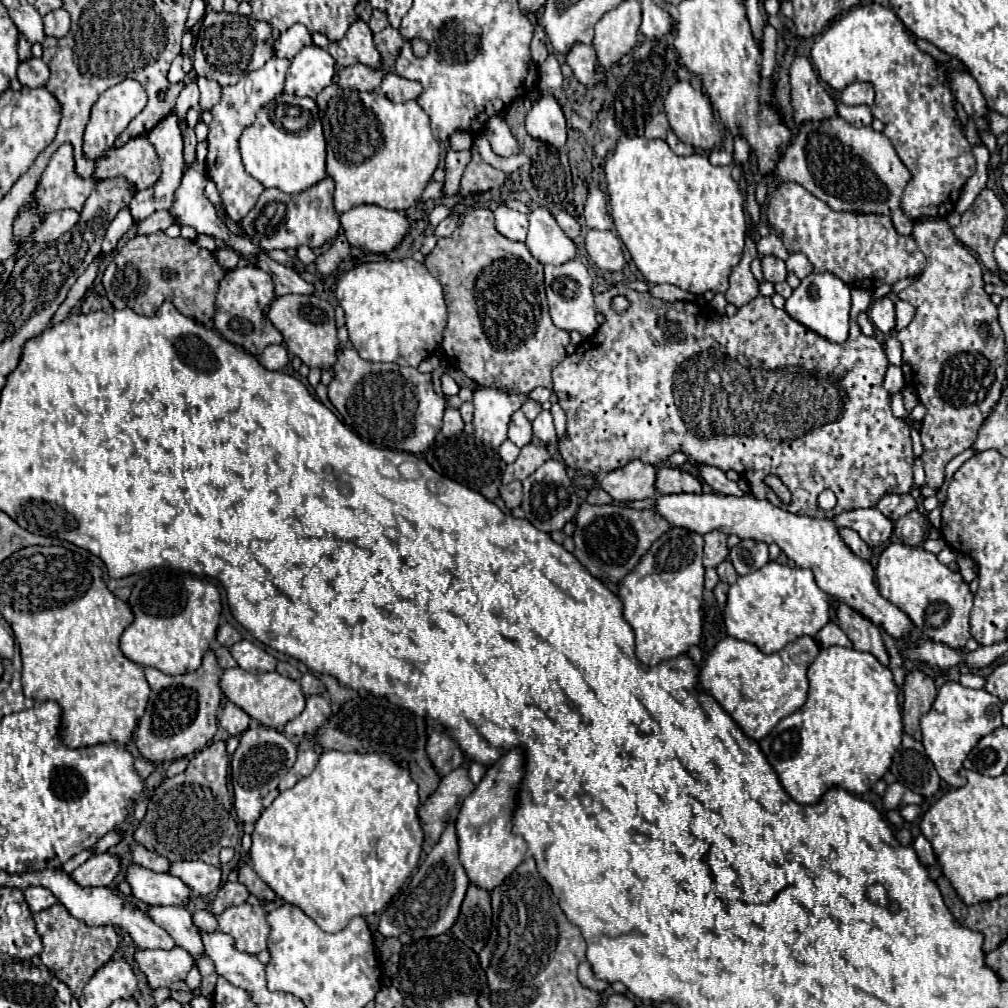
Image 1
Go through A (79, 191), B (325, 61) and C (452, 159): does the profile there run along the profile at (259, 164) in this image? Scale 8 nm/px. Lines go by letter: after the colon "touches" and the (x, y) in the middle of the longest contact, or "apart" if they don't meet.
A: apart
B: touches (298, 95)
C: apart

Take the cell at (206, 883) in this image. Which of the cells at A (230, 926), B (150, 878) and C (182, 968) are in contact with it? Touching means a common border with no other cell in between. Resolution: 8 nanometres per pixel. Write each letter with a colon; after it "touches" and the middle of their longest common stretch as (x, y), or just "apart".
A: apart
B: touches (181, 881)
C: apart

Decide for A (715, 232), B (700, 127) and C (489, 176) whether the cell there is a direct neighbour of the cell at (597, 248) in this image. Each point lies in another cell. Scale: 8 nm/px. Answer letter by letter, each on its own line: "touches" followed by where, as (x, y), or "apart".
A: touches (619, 237)
B: apart
C: apart

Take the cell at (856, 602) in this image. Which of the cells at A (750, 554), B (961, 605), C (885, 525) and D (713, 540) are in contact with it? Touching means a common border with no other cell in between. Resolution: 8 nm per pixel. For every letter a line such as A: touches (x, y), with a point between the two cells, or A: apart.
A: touches (756, 540)
B: touches (890, 601)
C: touches (834, 523)
D: touches (717, 530)

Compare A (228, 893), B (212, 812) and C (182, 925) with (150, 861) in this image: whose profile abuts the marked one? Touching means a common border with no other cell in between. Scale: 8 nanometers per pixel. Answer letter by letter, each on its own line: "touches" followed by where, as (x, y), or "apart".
A: apart
B: touches (154, 851)
C: apart

